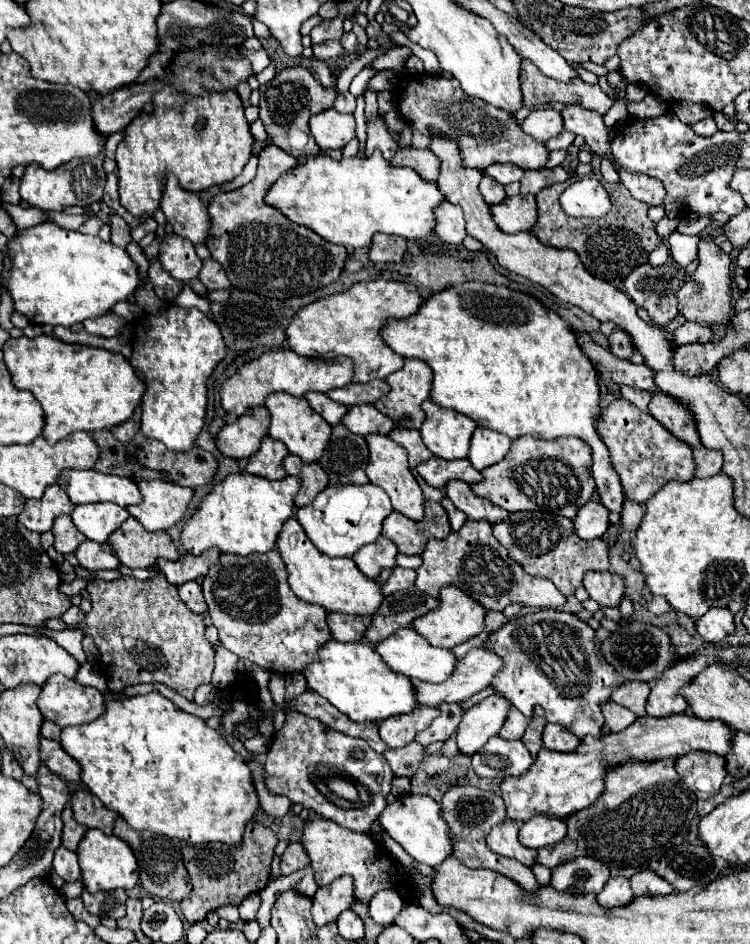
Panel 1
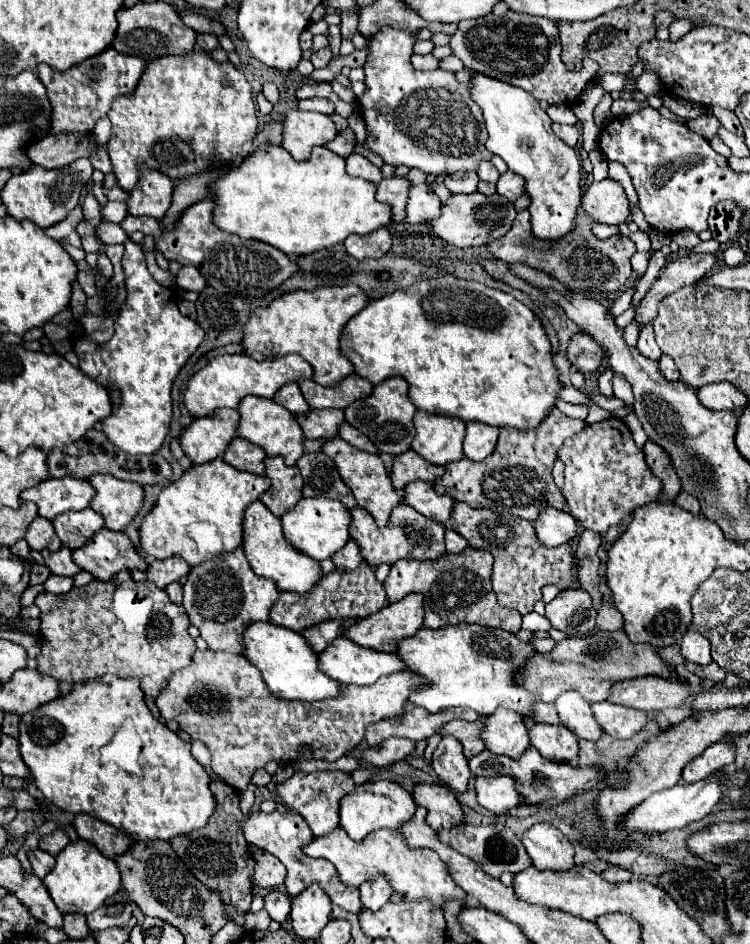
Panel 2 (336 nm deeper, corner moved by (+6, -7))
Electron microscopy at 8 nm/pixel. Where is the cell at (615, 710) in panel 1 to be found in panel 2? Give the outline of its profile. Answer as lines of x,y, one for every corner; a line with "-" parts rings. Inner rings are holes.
564,693
556,699
558,717
564,727
576,733
580,739
596,741
602,737
604,729
594,719
590,703
580,693

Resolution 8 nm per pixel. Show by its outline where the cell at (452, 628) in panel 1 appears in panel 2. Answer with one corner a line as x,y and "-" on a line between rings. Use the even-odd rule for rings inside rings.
410,593
406,595
402,601
398,603
390,603
388,607
384,607
382,611
378,611
376,615
370,615
366,619
360,619
360,623
348,627
348,639
352,639
358,645
370,647
370,649
380,649
380,651
396,651
398,643
404,641
406,637
416,635
416,631
422,627
424,623
424,607
422,607
424,597
420,593

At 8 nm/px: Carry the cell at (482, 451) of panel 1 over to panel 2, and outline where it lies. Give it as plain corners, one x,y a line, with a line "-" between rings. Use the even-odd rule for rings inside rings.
466,423
466,437
464,437
464,455
472,461
484,461
492,455
498,441
498,429
480,425
480,423

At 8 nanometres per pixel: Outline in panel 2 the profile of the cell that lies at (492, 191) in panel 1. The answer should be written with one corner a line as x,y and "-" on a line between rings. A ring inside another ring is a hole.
464,173
464,175
448,175
444,185
450,193
474,193
478,189
478,175

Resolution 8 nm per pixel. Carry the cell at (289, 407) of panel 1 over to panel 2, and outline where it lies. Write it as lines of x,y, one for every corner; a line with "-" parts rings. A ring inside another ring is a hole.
246,397
240,405
240,427
238,427
238,435
248,439
250,443
262,447
266,451
266,455
274,457
280,455
284,457
284,461
288,465
296,465
296,461
304,455
304,433
296,421
296,417
282,405
278,405
272,399
264,399
264,397

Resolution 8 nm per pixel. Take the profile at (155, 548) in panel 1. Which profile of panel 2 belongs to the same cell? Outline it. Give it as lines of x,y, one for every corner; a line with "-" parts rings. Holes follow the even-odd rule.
106,527
100,529
84,547
76,549
72,557
84,571
102,581
110,581
124,569
148,569
148,563
136,551
130,537

